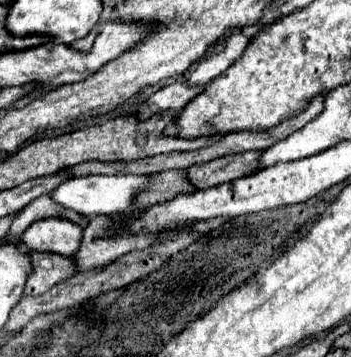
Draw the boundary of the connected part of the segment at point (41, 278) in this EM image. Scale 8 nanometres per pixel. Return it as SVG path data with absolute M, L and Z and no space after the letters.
M31 251L31 259L33 259L33 273L27 279L25 295L43 295L53 285L77 273L75 255L63 257L55 253Z

